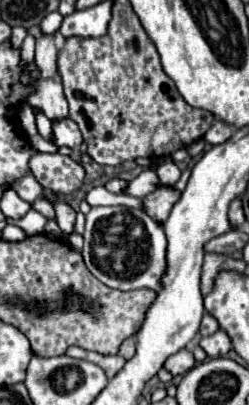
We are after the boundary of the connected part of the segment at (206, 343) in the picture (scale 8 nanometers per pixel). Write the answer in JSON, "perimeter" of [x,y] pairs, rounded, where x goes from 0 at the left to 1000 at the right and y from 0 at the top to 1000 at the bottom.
{"perimeter":[[[884,812],[859,827],[803,832],[795,852],[835,872],[835,881],[900,881],[924,867],[924,832]]]}

